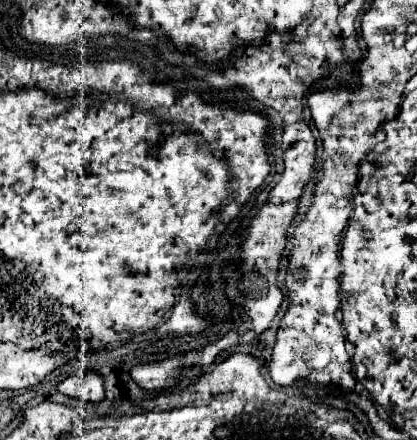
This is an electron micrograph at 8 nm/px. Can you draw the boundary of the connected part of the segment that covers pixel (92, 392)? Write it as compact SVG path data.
M87 372L77 378L63 380L57 390L69 398L77 398L79 402L101 402L105 398L103 378L95 372Z

